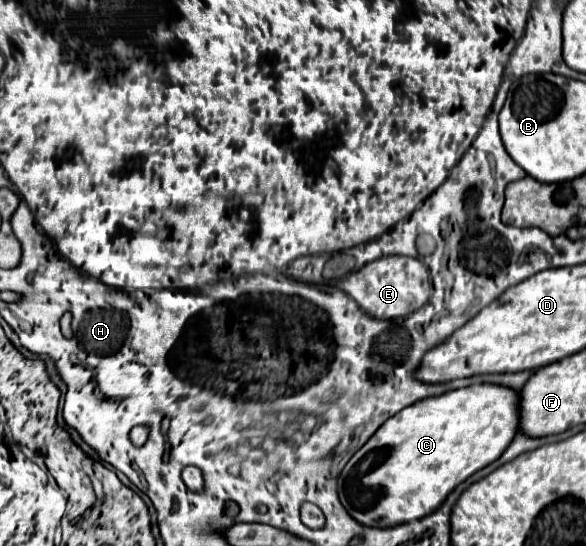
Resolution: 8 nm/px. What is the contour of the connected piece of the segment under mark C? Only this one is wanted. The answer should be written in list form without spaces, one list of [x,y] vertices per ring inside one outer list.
[[[471,385],[439,397],[423,399],[387,419],[377,433],[349,459],[337,479],[345,511],[367,527],[395,527],[435,511],[443,499],[469,475],[493,463],[519,433],[519,393],[501,385]]]

